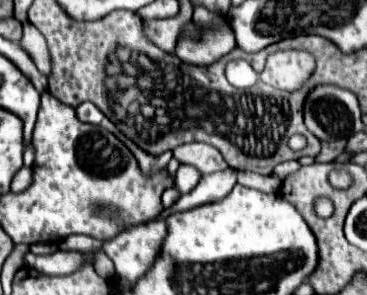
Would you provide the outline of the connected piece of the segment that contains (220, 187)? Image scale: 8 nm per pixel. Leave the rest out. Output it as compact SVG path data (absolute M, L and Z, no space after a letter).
M231 168L227 172L215 172L211 176L203 176L199 180L199 184L185 196L181 196L171 208L163 210L157 220L165 220L169 218L173 212L179 212L179 210L187 210L187 208L193 208L193 206L201 206L205 202L213 202L213 200L221 200L223 196L227 196L227 192L235 186L237 182L237 172L233 172Z

